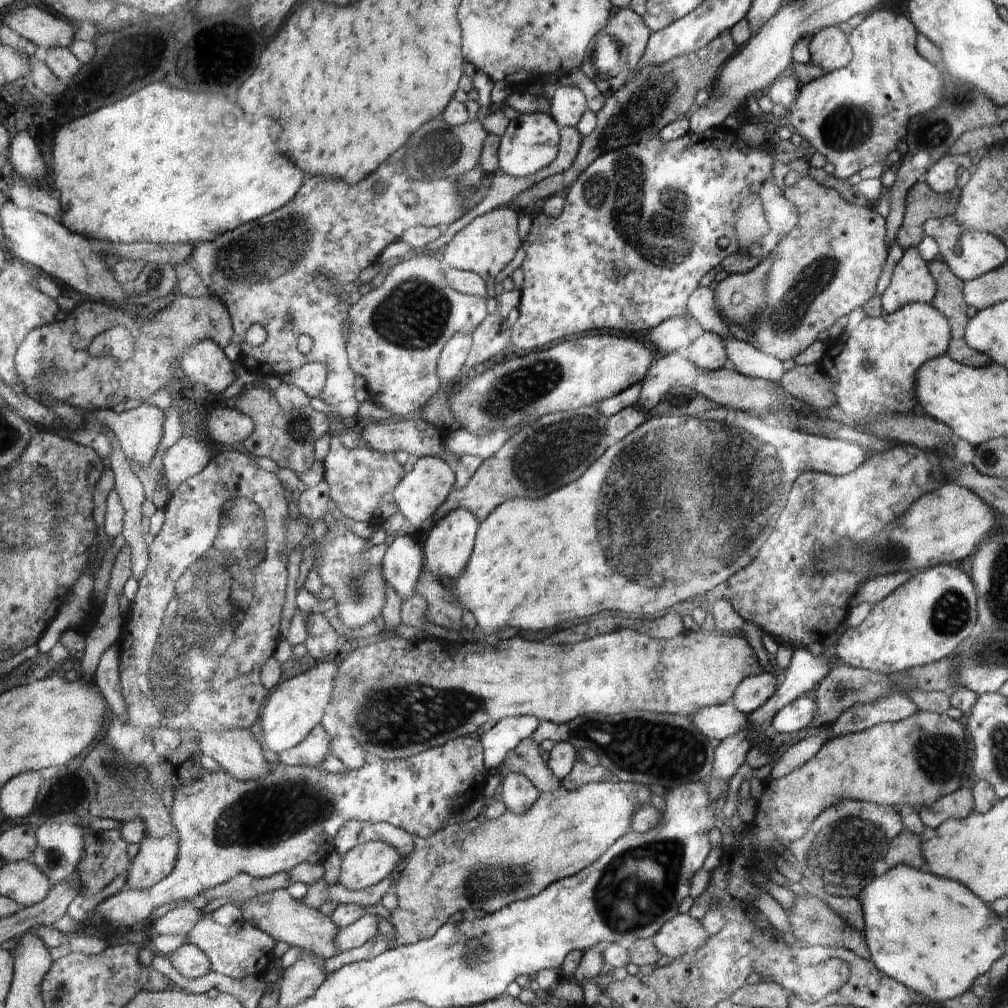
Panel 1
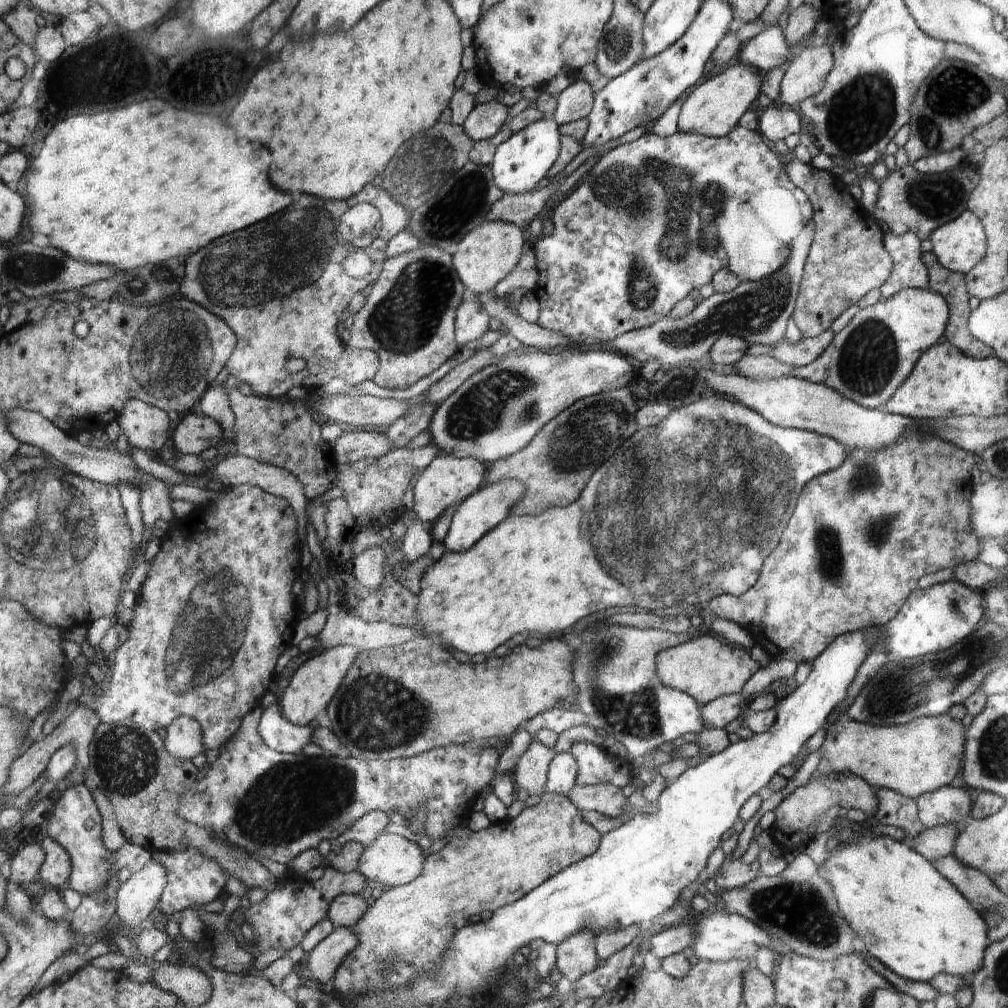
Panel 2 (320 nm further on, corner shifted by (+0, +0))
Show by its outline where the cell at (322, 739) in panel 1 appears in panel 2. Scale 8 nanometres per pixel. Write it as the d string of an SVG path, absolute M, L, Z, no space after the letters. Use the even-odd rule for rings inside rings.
M277 700L263 709L259 734L274 751L286 754L300 752L311 740L313 730L312 726L295 725L288 721Z

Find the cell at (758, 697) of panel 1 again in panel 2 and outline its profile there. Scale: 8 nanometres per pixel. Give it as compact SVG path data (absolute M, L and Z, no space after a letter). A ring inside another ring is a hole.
M741 694L718 697L702 708L702 718L706 729L725 729L736 720L746 708L748 702Z

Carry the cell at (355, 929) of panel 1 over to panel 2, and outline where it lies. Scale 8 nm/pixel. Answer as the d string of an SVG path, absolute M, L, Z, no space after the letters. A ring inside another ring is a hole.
M335 927L329 936L306 953L306 968L310 978L329 989L336 969L356 945L356 935L349 928Z

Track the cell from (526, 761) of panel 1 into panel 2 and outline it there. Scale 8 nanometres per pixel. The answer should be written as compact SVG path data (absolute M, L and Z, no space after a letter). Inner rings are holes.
M612 784L574 786L574 790L566 796L580 811L596 811L613 819L623 814L628 800L624 797L622 789Z

